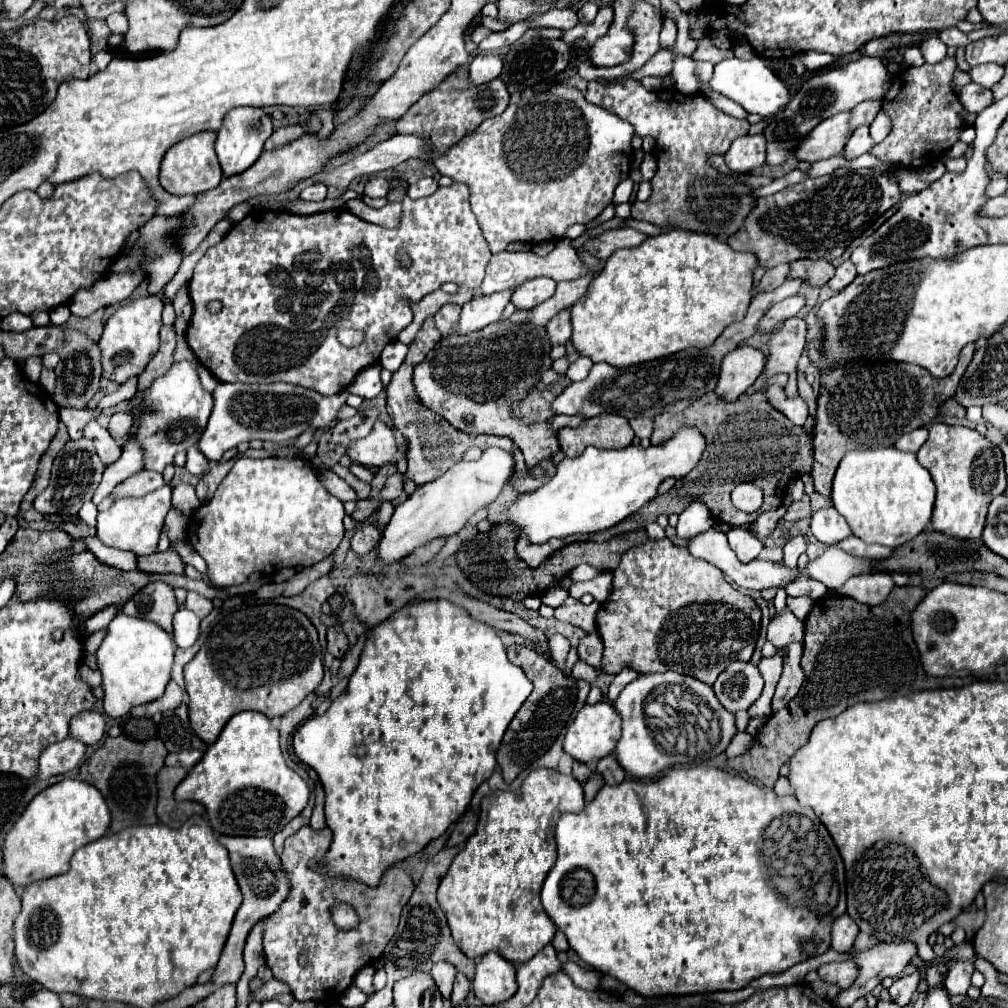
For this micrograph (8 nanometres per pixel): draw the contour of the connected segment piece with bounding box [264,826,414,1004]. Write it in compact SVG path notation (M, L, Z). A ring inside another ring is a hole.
M304 826L286 838L280 860L290 878L290 894L264 926L264 956L274 978L284 980L292 988L296 1000L318 1000L324 1004L338 1002L344 990L352 984L354 974L382 956L386 944L396 934L400 912L414 892L412 878L396 866L390 866L374 888L358 880L330 876L322 870L310 868L310 862L316 862L318 866L324 864L330 842L330 828L312 830L310 826ZM336 902L346 902L360 914L358 928L344 932L332 924L330 908ZM300 946L308 952L308 964L302 968L298 964Z

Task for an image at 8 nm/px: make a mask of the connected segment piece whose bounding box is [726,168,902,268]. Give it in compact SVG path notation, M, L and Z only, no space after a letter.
M838 168L828 176L806 178L784 190L758 198L752 214L742 228L726 242L736 252L750 252L764 268L792 262L798 258L834 260L842 256L852 238L858 238L880 214L900 200L896 180L876 176L868 168Z

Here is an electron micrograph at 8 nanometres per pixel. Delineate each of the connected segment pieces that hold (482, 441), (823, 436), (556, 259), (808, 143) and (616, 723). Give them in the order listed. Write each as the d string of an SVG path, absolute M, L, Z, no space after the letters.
M426 318L422 328L418 330L414 342L408 346L408 356L406 360L402 362L402 366L394 372L392 376L392 382L388 384L386 388L386 394L388 394L388 414L394 422L394 428L400 430L406 440L408 440L408 470L406 474L396 474L392 478L386 480L380 496L382 496L382 502L384 500L394 500L402 494L402 488L404 488L404 480L406 478L412 478L418 486L424 484L424 482L430 482L438 476L442 476L454 462L460 462L462 460L462 454L470 448L470 446L478 446L478 448L488 448L488 446L500 446L504 450L514 450L514 442L506 436L470 436L466 432L460 432L456 430L450 422L446 422L442 416L434 414L432 410L424 408L416 394L414 394L414 386L412 386L412 368L422 362L426 358L426 354L434 348L434 344L440 340L440 332L438 328L434 326L434 320L432 318Z
M974 344L966 346L960 354L958 366L954 372L946 378L934 378L926 368L916 366L916 364L904 364L904 362L880 362L880 364L846 364L838 366L832 372L822 372L822 386L820 386L820 396L818 396L818 412L816 412L816 430L814 430L814 468L812 468L812 478L816 492L822 496L830 496L832 492L832 478L834 472L842 460L842 456L848 450L862 448L876 448L876 446L892 446L902 434L912 432L924 424L930 424L936 414L938 406L942 400L952 398L956 392L956 386L970 364L974 356Z
M564 238L564 240L556 242L554 250L548 256L538 256L534 252L506 252L506 250L494 254L490 258L488 268L486 268L486 278L480 284L480 294L490 296L490 294L496 294L496 292L502 292L502 290L510 290L510 288L520 286L528 278L548 276L548 278L554 278L556 282L560 282L560 280L574 280L580 274L586 274L586 268L578 260L578 254L576 254L576 250L572 246L572 240Z
M840 112L832 118L822 120L798 146L796 158L806 162L818 162L836 154L842 154L850 140L850 112Z
M598 702L594 706L586 704L570 724L566 738L564 738L564 752L570 754L574 760L588 764L596 762L608 754L612 754L616 742L620 738L620 716L616 714L614 706L610 702Z

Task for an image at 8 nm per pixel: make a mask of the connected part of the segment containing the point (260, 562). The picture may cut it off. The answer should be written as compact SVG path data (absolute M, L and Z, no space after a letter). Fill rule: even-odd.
M238 458L228 476L218 486L214 498L202 504L188 528L188 544L206 560L208 578L218 588L246 582L252 572L272 576L276 568L312 566L332 554L344 538L344 504L334 498L318 480L304 458Z

